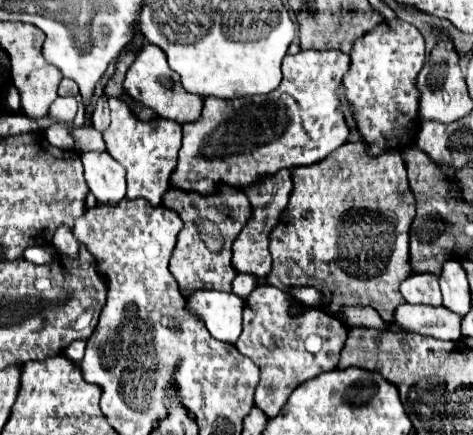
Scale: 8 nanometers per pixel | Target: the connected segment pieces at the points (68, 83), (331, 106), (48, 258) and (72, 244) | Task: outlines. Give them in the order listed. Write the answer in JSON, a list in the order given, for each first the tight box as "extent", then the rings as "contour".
[{"extent":[58,78,80,98],"contour":[[[62,78],[60,88],[58,88],[58,94],[60,94],[60,96],[74,96],[74,98],[80,96],[76,82],[72,82],[72,80],[68,80],[68,78]]]},{"extent":[172,50,350,194],"contour":[[[308,50],[298,52],[294,56],[286,56],[282,60],[282,82],[268,96],[258,96],[258,100],[236,98],[236,100],[218,100],[204,98],[202,114],[194,122],[186,122],[182,126],[184,138],[178,154],[178,166],[172,172],[172,186],[180,190],[196,190],[200,194],[212,194],[218,182],[226,182],[234,188],[244,188],[256,182],[260,176],[276,174],[282,168],[298,168],[320,162],[350,138],[350,128],[346,124],[346,116],[340,104],[340,86],[344,72],[350,68],[350,56],[342,50]]]},{"extent":[24,246,52,265],"contour":[[[32,246],[32,248],[28,248],[28,250],[24,252],[24,258],[37,265],[48,264],[48,262],[52,262],[52,252],[50,252],[48,248]]]},{"extent":[52,226,80,260],"contour":[[[60,226],[60,230],[56,230],[56,238],[52,240],[56,252],[60,252],[62,256],[68,256],[72,260],[78,258],[80,252],[80,244],[76,242],[72,230],[64,230],[64,226]]]}]

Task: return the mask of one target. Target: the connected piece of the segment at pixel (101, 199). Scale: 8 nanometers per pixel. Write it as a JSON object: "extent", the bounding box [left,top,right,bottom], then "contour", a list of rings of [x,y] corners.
{"extent":[82,152,126,206],"contour":[[[98,152],[82,154],[84,178],[98,204],[116,206],[126,196],[126,170],[110,156]]]}

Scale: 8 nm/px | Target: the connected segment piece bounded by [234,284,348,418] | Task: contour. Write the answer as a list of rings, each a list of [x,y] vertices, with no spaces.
[[[262,284],[246,300],[244,330],[234,344],[242,356],[248,356],[260,368],[254,404],[268,418],[274,418],[282,410],[296,386],[338,368],[340,350],[348,336],[348,328],[336,316],[310,306],[300,306],[298,314],[292,314],[294,306],[288,294],[270,284]]]

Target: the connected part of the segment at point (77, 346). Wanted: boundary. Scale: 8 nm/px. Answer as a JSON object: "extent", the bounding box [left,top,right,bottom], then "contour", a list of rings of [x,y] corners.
{"extent":[64,340,86,362],"contour":[[[76,340],[76,342],[72,342],[72,346],[68,346],[68,350],[64,350],[64,354],[68,358],[72,358],[72,362],[80,362],[84,358],[84,348],[86,348],[86,342]]]}

